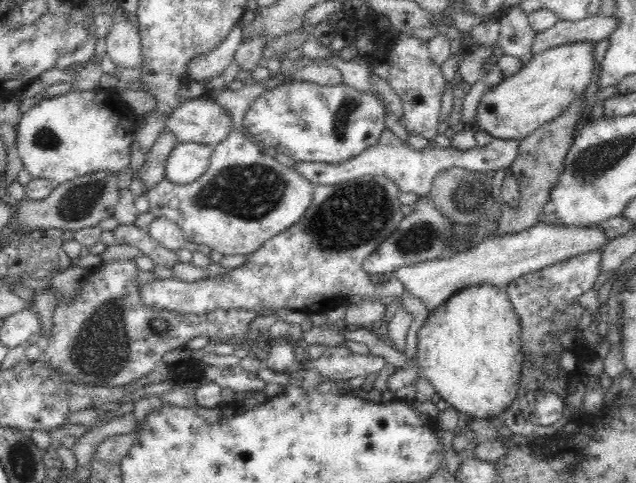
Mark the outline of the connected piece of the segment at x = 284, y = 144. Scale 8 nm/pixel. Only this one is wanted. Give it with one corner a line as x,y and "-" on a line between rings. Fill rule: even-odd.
287,79
282,86
264,91
258,100
250,104
243,119
243,128
259,142
261,146
272,146
278,154
292,157
299,162
326,162
341,164
358,157
364,150
369,150
380,139
386,129
384,106
372,94
363,94
346,85
319,86
302,79

